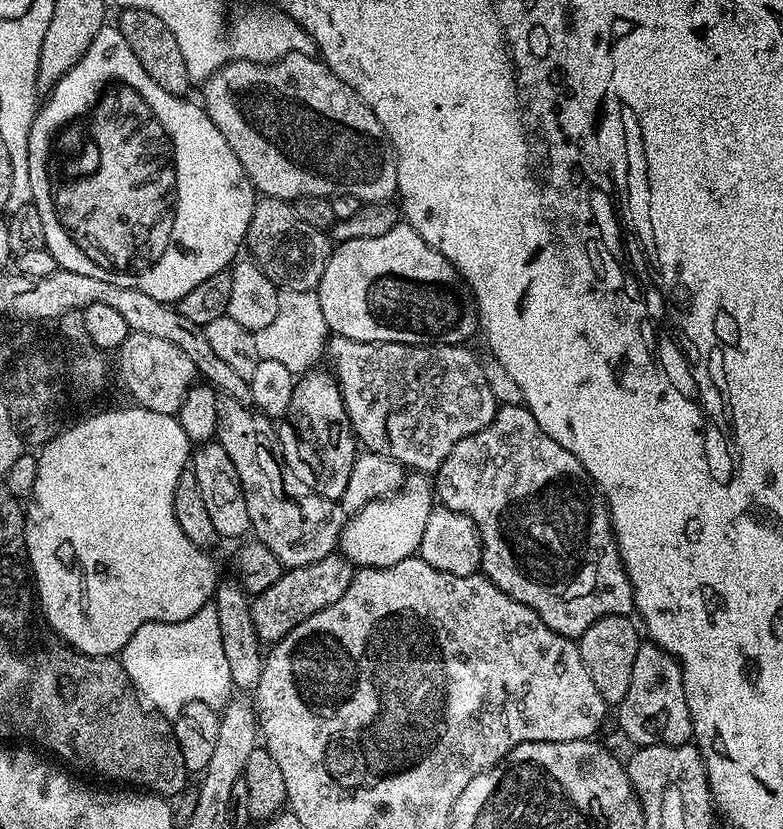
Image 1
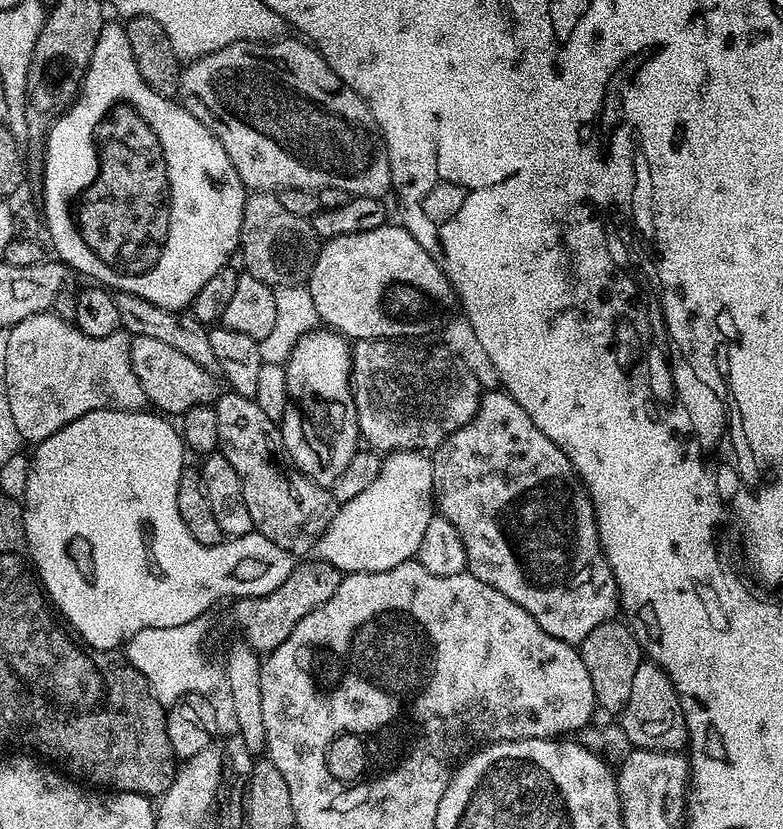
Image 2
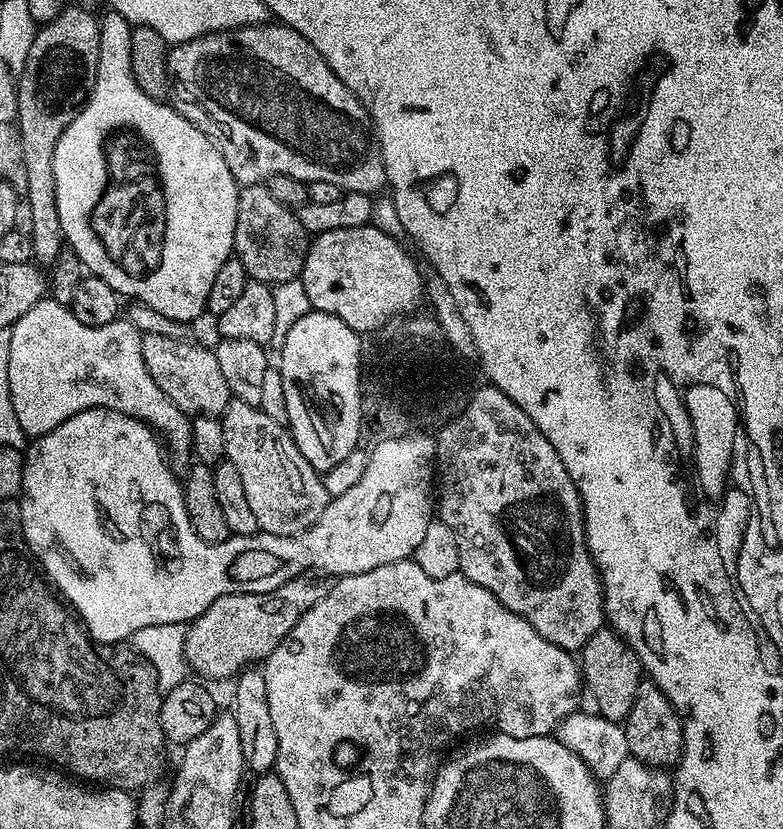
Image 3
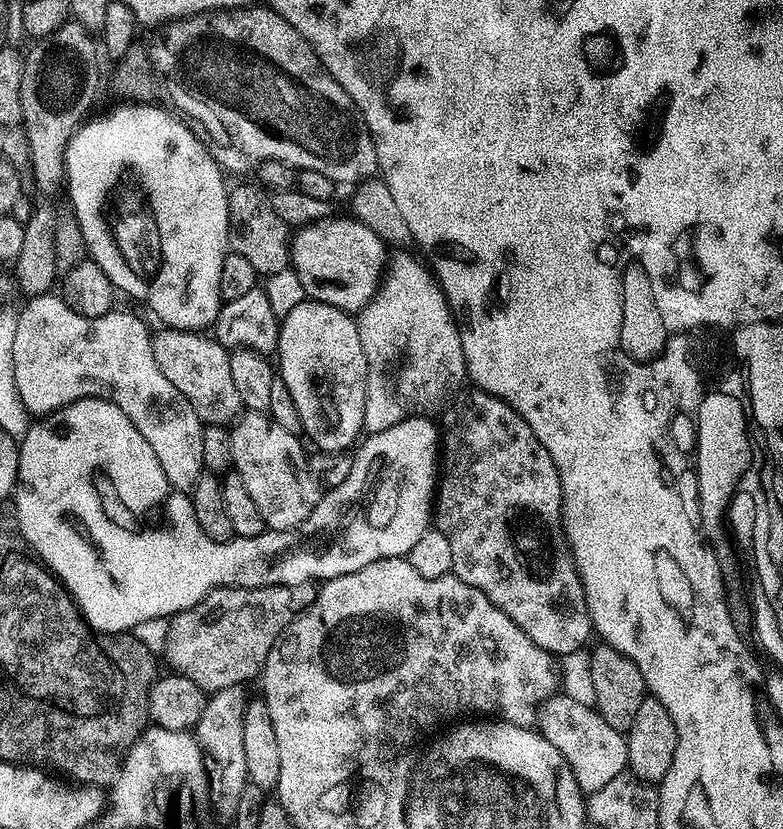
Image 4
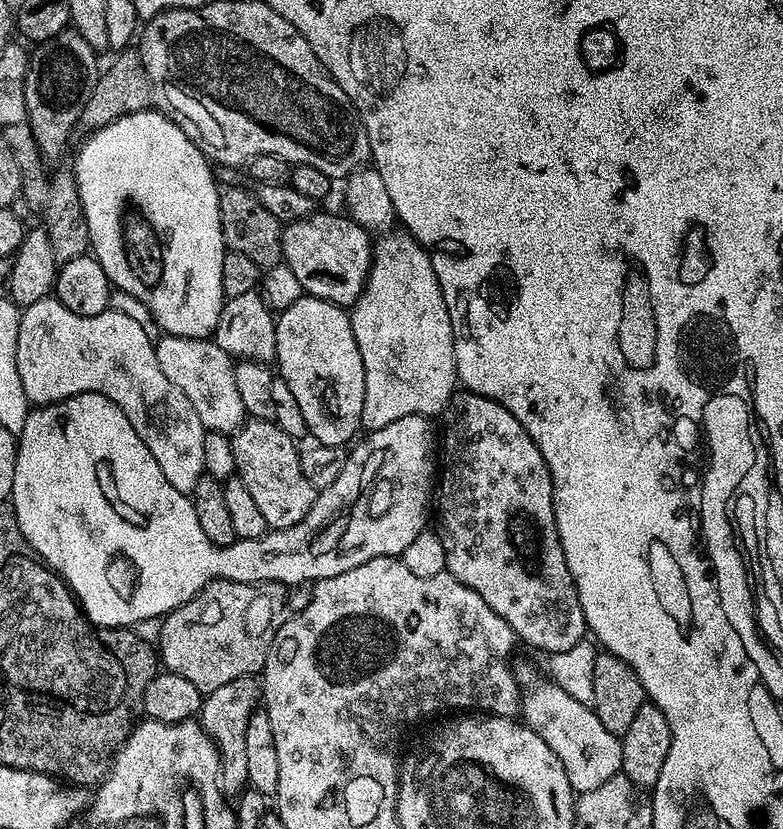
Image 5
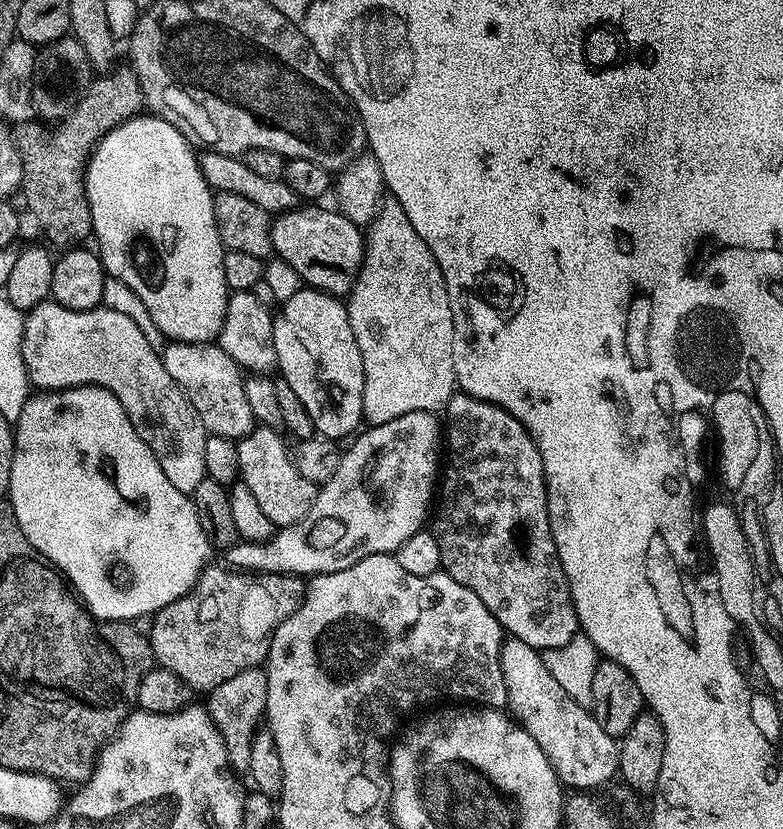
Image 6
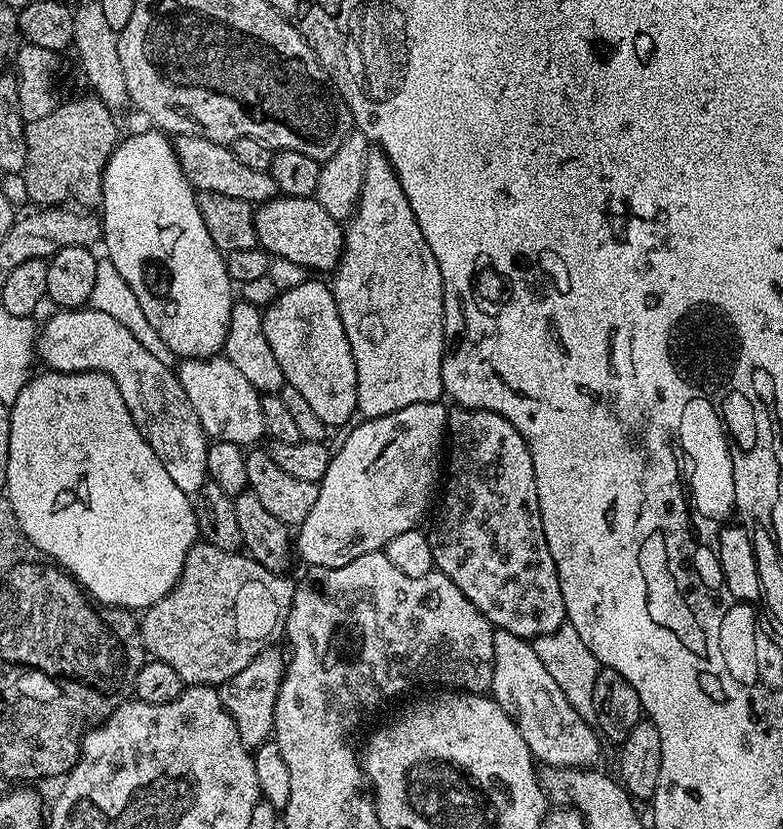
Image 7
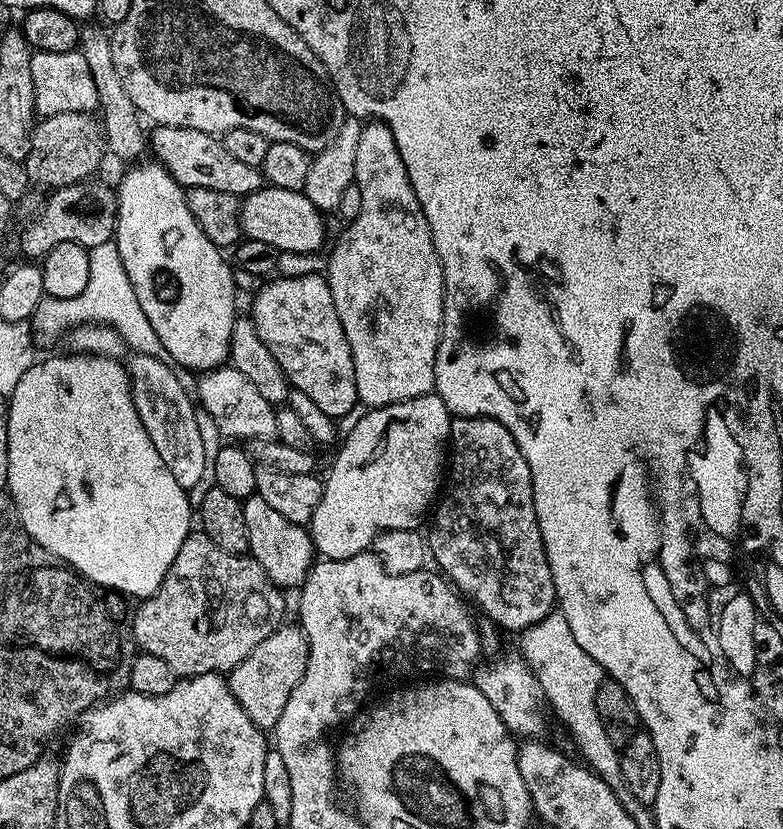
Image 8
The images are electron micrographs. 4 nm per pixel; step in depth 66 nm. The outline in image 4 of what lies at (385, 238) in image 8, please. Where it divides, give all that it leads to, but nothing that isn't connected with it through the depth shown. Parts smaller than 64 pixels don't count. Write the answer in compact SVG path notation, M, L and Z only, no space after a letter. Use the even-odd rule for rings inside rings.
M412 254L400 255L404 256L396 256L393 260L391 257L376 297L358 314L356 320L358 338L362 338L362 350L368 363L363 427L363 431L368 434L390 430L390 426L410 416L432 414L436 407L439 409L449 397L459 393L462 388L460 383L466 380L460 330L448 308L448 299L440 289L440 281L427 263L419 264L414 257L408 256Z

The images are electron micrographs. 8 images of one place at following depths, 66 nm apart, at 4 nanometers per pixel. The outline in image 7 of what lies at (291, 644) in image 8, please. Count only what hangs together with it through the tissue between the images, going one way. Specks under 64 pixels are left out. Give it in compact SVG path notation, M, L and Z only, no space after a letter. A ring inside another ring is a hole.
M273 646L262 650L250 662L250 666L238 670L234 678L230 678L225 684L219 685L218 691L222 698L222 706L234 718L238 726L238 734L242 742L249 748L255 750L273 735L272 723L274 722L274 706L278 702L278 690L284 677L285 657L280 656L279 647Z

